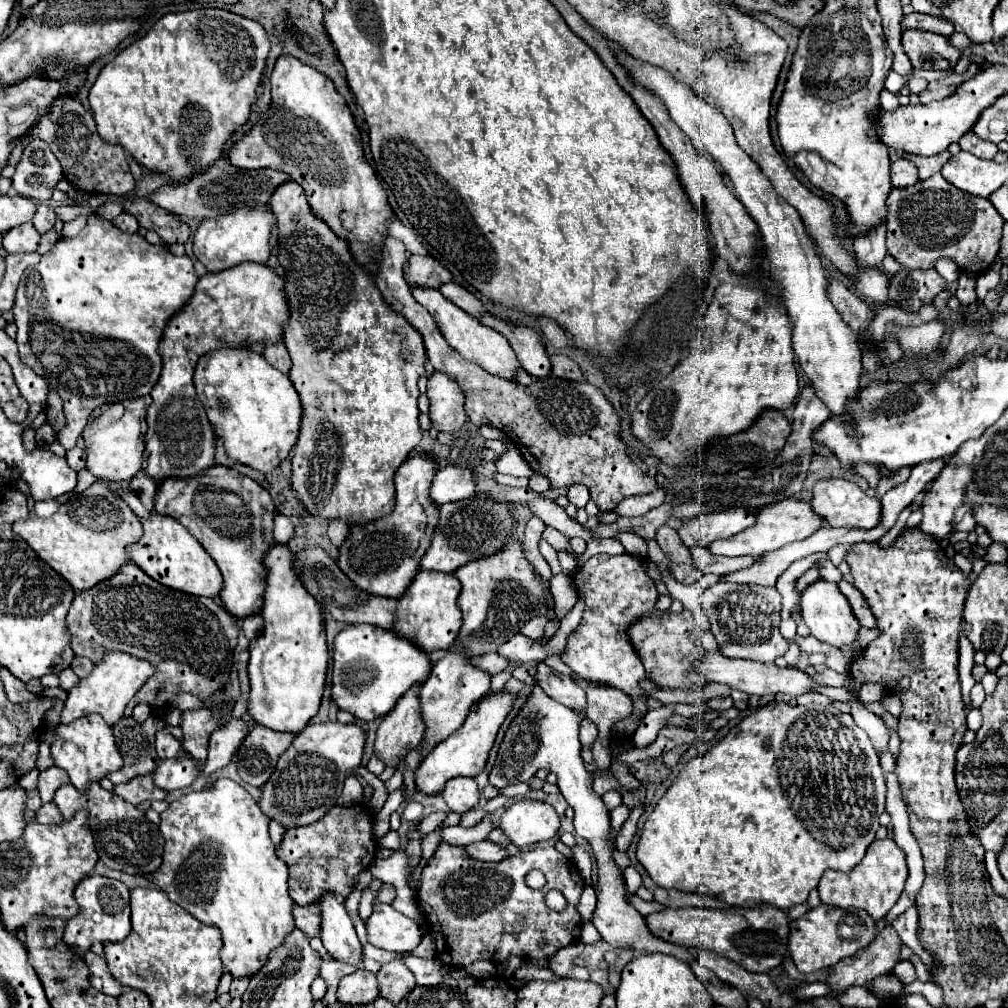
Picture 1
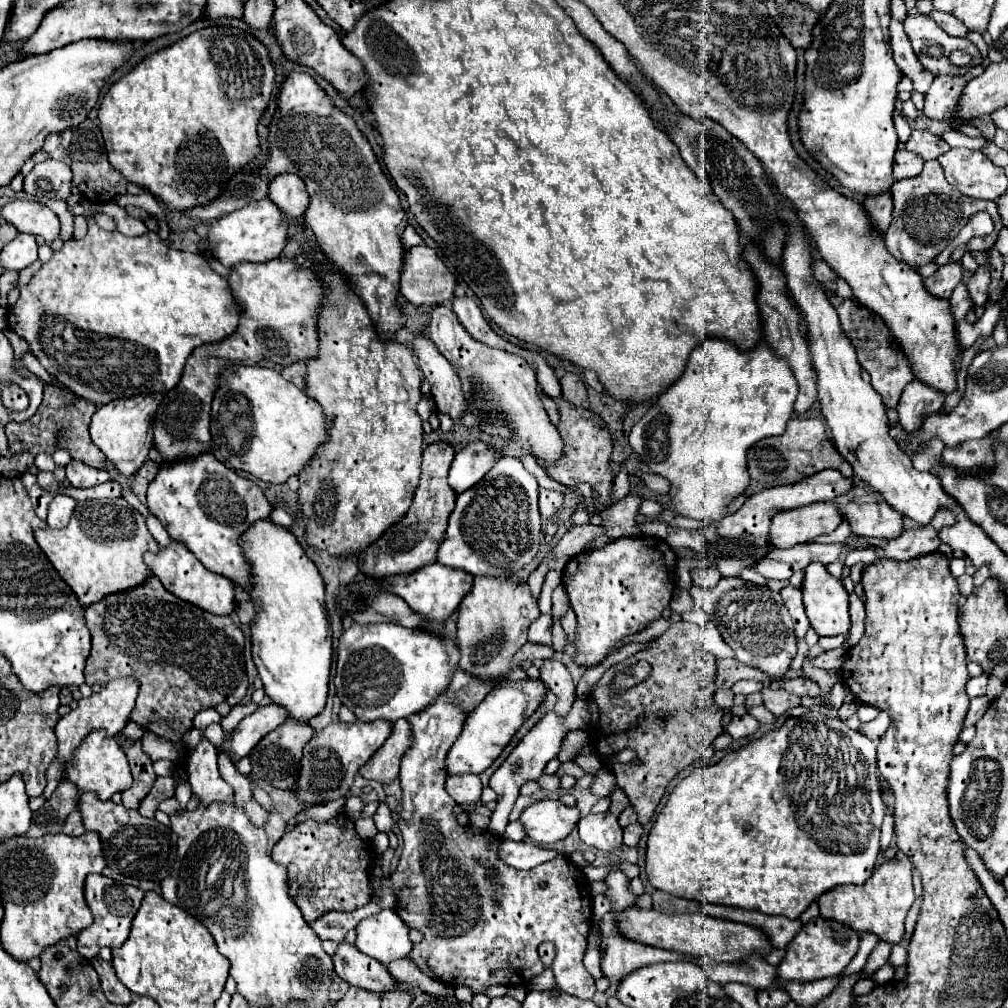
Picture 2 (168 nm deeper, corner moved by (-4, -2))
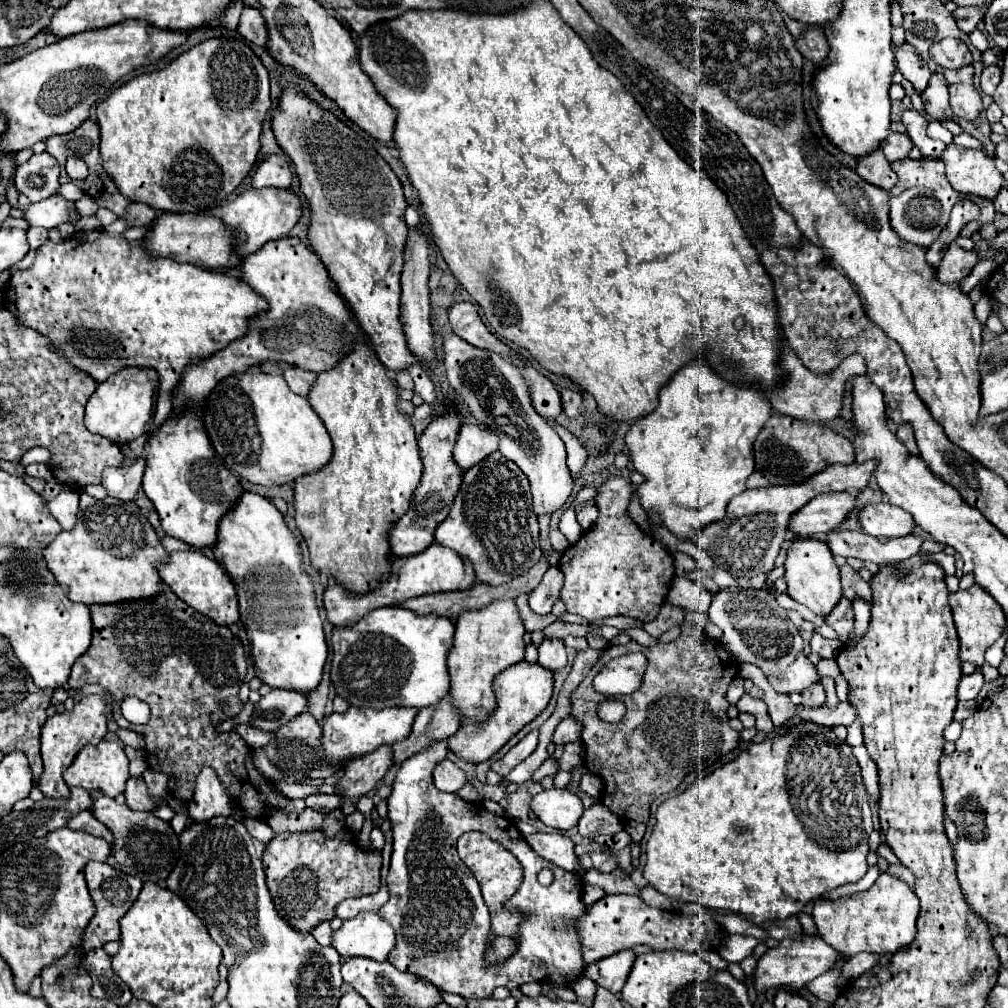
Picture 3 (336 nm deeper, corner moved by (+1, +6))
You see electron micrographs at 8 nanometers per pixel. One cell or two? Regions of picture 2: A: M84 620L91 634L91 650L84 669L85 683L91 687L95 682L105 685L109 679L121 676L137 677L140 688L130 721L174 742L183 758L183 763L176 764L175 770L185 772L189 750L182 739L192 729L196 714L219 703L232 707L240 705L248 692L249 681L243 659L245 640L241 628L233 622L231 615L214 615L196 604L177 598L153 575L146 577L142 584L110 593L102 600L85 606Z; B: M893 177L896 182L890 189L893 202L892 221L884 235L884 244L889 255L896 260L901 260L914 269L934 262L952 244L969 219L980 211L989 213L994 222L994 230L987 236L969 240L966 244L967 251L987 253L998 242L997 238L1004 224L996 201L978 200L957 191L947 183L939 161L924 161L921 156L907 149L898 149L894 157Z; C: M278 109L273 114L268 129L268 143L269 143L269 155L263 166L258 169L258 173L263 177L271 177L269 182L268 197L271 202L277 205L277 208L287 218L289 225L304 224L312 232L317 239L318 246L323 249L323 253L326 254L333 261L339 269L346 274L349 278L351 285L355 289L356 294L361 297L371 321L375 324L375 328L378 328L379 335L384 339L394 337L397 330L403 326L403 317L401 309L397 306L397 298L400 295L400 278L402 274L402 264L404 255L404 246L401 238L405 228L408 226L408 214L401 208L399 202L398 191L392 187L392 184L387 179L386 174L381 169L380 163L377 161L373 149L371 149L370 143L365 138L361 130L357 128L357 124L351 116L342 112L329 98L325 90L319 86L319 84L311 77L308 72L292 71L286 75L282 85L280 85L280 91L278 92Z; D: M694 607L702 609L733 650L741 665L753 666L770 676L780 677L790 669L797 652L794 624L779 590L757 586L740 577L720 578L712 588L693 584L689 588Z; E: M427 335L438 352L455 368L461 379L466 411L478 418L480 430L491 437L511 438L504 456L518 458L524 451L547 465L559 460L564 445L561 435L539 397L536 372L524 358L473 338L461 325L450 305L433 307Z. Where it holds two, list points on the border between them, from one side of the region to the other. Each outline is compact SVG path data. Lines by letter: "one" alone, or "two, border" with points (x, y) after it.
A: one
B: two, border (924, 161), (920, 172), (915, 177), (896, 181)
C: two, border (271, 178), (290, 172), (304, 182), (309, 197), (302, 215), (304, 223)
D: one
E: one

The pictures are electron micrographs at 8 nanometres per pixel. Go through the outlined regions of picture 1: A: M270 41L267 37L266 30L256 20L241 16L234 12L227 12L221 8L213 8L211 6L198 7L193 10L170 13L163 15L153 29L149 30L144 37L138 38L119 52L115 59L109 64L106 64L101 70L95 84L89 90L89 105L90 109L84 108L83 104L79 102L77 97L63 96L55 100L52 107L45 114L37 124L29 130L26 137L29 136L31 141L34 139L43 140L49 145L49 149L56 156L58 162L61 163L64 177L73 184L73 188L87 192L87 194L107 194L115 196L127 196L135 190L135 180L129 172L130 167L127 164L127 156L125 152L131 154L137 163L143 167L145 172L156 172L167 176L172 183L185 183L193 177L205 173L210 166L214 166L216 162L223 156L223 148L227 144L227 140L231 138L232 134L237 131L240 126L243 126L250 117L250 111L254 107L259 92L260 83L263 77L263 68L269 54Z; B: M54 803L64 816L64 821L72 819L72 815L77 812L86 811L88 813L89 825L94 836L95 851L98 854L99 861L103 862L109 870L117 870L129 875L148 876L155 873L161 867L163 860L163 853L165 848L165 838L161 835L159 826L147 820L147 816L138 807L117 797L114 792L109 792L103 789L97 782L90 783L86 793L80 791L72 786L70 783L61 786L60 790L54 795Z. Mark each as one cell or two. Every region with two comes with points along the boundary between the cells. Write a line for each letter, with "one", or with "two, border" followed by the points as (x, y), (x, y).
A: two, border (90, 109), (97, 133), (105, 141), (120, 145), (126, 151)
B: one

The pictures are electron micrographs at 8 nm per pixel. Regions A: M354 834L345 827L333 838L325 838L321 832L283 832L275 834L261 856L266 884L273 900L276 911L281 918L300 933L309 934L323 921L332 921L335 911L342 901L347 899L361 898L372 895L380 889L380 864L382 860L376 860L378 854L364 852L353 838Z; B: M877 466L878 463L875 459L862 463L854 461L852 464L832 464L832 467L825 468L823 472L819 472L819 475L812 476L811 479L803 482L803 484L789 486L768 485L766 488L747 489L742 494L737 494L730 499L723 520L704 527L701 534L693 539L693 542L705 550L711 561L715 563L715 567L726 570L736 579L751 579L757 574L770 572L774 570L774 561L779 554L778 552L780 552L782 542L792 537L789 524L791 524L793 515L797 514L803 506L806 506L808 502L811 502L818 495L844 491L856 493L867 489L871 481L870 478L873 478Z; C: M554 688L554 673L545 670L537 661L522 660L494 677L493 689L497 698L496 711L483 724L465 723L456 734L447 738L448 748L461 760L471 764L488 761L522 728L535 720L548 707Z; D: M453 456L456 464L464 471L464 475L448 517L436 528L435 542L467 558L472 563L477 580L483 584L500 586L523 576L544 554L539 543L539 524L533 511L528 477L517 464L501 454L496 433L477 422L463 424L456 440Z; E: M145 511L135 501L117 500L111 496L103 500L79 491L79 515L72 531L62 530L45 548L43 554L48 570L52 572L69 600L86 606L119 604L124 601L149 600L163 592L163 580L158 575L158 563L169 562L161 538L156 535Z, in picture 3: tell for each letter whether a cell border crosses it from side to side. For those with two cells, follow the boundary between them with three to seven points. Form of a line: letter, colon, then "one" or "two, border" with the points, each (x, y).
A: one
B: one
C: one
D: two, border (498, 451), (492, 451), (464, 471)
E: one

